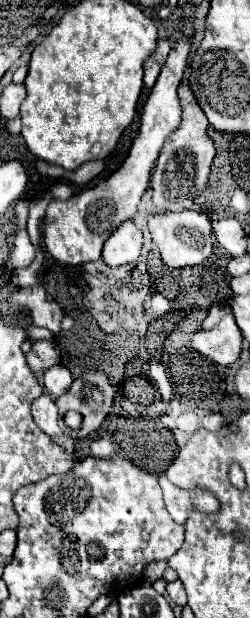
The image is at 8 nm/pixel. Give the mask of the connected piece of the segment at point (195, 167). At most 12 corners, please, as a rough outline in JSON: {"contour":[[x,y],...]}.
{"contour":[[187,82],[151,176],[161,212],[195,208],[217,152]]}

